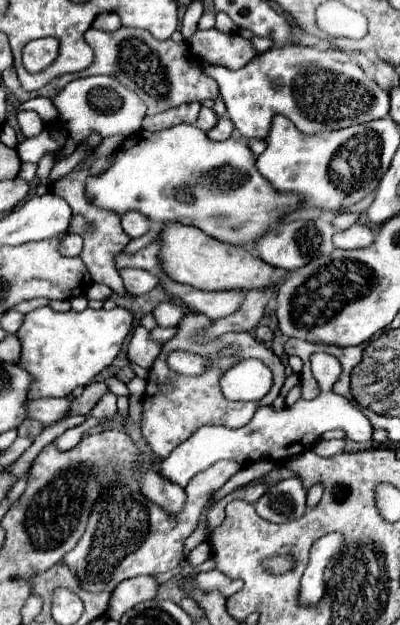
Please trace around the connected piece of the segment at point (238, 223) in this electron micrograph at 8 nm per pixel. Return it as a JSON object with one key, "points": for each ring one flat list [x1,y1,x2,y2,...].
{"points":[[180,124,160,132,138,130,132,136,128,136,120,144,120,148,112,152,112,164,102,174,88,176,86,198,94,206,110,210,118,216,136,210,156,224,192,224,216,240,232,242,238,246,252,244,284,214,298,208,292,206,292,202,296,202,292,194,276,194,276,190,268,186,266,178,262,178,262,174,258,172,256,156,250,152,244,138,234,134,224,142,214,142,192,124]]}

